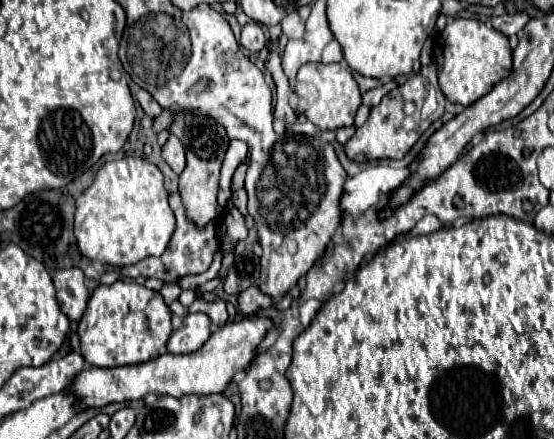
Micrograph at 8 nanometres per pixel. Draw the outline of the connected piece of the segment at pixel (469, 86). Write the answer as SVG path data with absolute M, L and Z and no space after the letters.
M451 19L439 33L433 55L439 67L439 85L443 95L451 103L459 103L463 107L475 103L479 97L491 91L495 83L509 77L513 71L509 39L477 19Z

